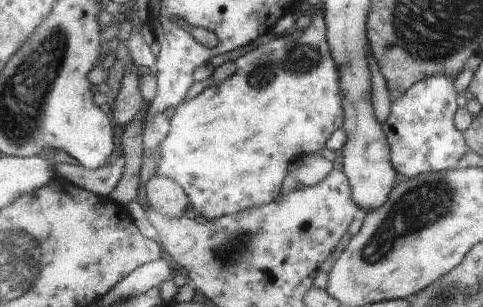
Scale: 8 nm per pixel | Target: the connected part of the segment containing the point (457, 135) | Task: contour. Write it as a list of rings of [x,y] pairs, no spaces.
[[[434,75],[426,81],[418,81],[404,96],[391,101],[390,115],[381,125],[391,146],[393,168],[399,177],[413,178],[453,169],[467,151],[463,132],[455,126],[458,93],[454,80],[448,75]]]

